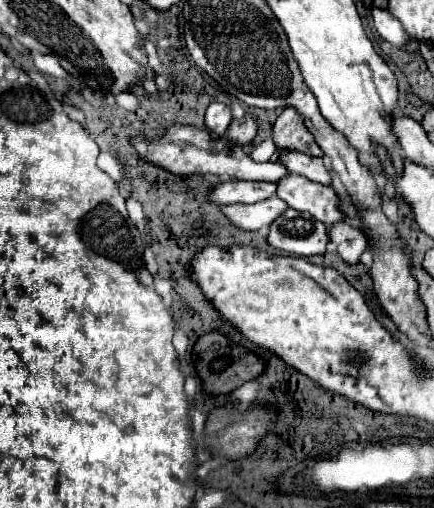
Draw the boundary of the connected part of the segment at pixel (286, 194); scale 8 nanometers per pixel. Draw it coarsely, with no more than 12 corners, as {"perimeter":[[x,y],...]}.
{"perimeter":[[303,176],[279,180],[277,196],[323,224],[347,216],[331,186]]}

